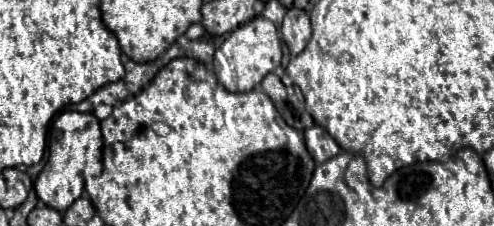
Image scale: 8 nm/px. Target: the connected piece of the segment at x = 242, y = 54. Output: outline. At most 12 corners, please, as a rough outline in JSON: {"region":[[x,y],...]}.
{"region":[[254,17],[214,53],[228,91],[252,91],[282,61],[272,21]]}

